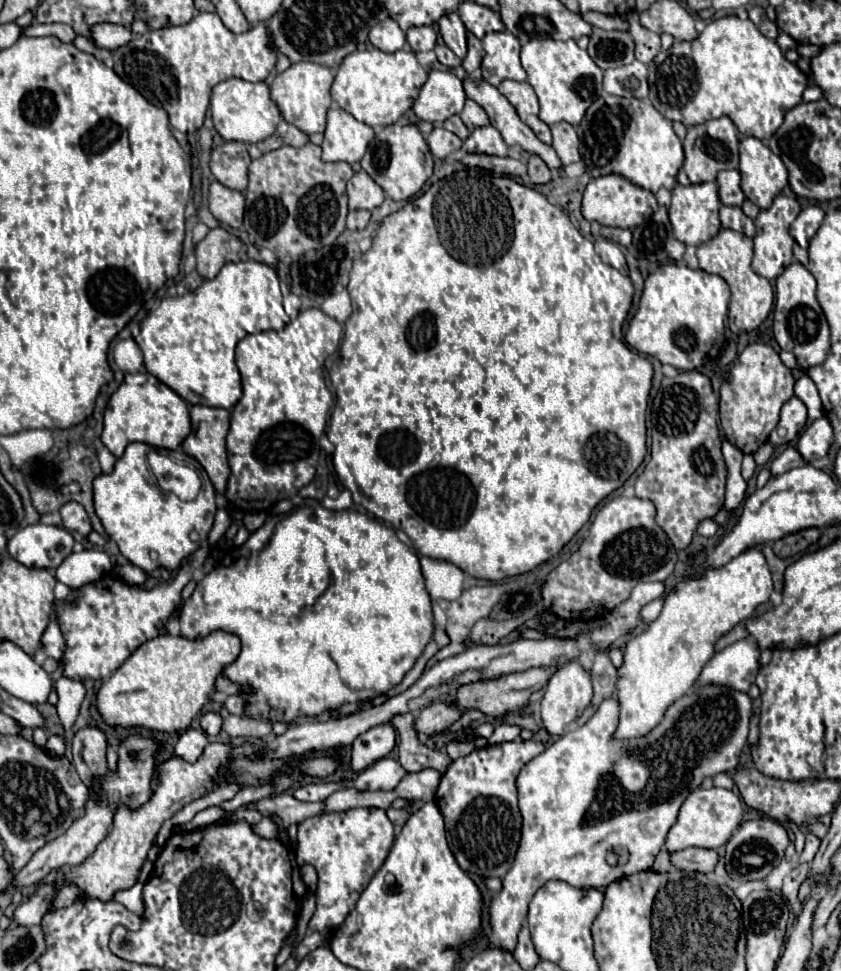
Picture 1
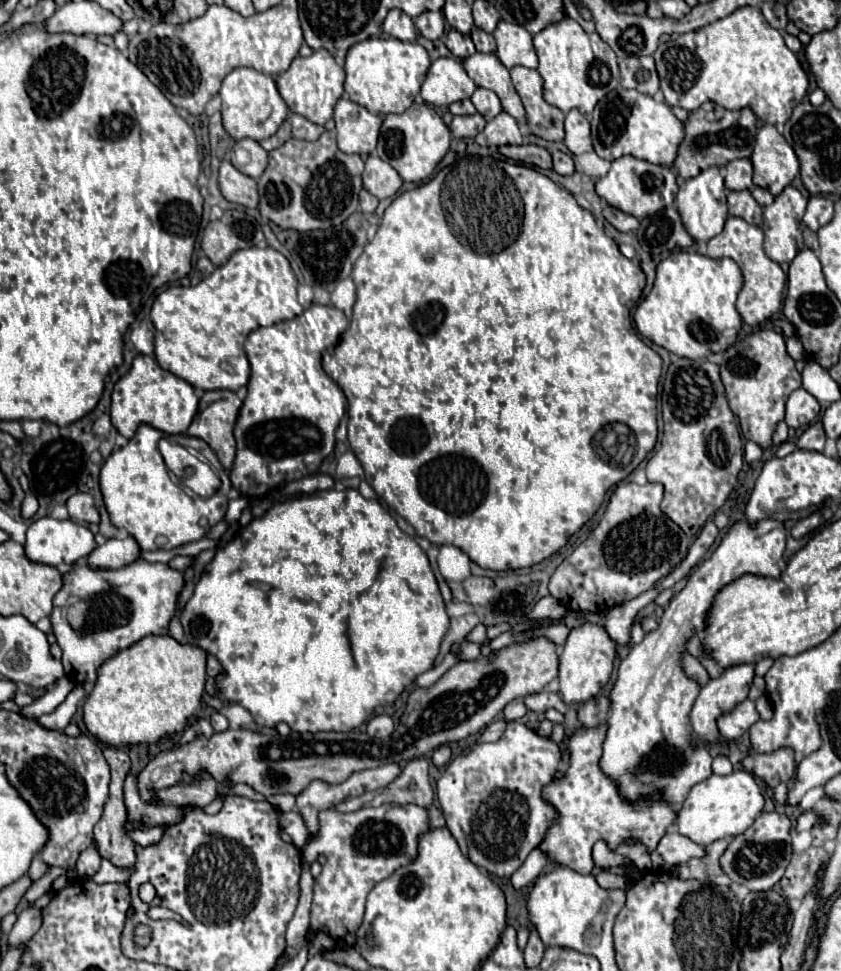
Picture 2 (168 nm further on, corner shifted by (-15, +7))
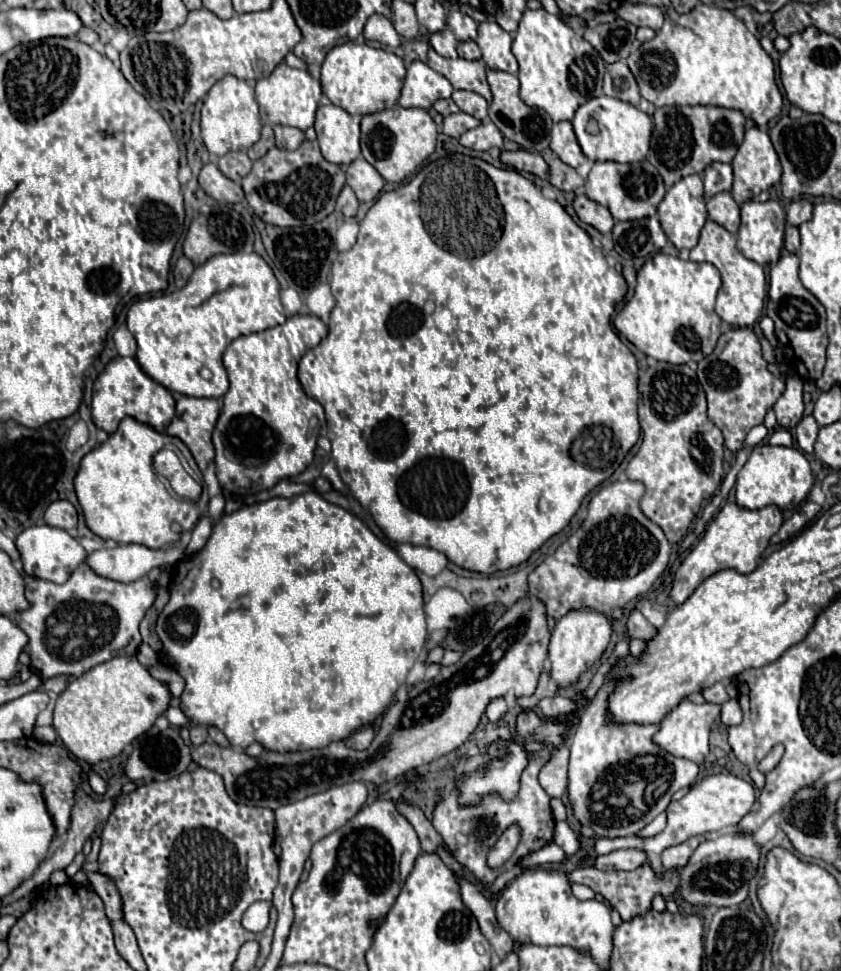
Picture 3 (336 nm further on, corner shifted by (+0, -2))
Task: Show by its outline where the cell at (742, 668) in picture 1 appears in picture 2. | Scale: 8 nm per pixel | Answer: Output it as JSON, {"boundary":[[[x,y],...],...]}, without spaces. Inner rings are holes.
{"boundary":[[[743,663],[743,665],[733,665],[733,667],[725,669],[717,679],[709,679],[709,683],[705,687],[701,687],[701,691],[695,699],[693,711],[691,711],[691,727],[699,735],[699,739],[705,741],[707,747],[711,747],[717,741],[717,735],[719,735],[717,725],[715,725],[717,717],[721,713],[733,709],[735,703],[739,703],[747,697],[753,677],[755,677],[755,665],[753,663]]]}

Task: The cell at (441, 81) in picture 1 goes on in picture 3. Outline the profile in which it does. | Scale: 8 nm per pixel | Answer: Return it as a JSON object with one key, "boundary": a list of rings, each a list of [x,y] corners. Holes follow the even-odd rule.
{"boundary":[[[414,60],[406,68],[406,78],[398,102],[404,108],[430,108],[440,98],[450,98],[454,92],[452,84],[428,64]]]}

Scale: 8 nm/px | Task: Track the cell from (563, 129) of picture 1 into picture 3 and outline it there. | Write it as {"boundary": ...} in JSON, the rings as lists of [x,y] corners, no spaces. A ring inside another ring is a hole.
{"boundary":[[[570,122],[554,124],[550,148],[558,154],[558,158],[562,162],[566,162],[572,168],[578,168],[586,160],[586,156],[580,150],[580,144],[578,144],[578,140],[574,136],[574,130],[572,130]]]}

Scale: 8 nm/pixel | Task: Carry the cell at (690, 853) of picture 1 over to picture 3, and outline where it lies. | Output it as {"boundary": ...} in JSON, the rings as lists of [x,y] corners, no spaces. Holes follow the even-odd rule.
{"boundary":[[[614,850],[604,856],[596,856],[594,866],[598,870],[634,870],[646,862],[646,854],[640,850]]]}

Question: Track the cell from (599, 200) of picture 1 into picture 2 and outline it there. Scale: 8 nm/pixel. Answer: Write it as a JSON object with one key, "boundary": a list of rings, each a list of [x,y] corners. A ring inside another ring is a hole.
{"boundary":[[[631,155],[627,157],[621,157],[621,159],[615,159],[611,163],[611,169],[605,177],[601,177],[595,185],[597,189],[597,195],[601,199],[605,199],[611,207],[627,213],[627,215],[633,215],[637,219],[643,219],[651,213],[657,213],[659,209],[665,207],[665,199],[663,199],[663,189],[665,189],[665,183],[669,181],[669,187],[671,187],[671,193],[675,195],[675,179],[673,179],[673,173],[671,169],[667,167],[661,167],[661,165],[653,165],[653,163],[647,163],[647,161],[639,161]]]}

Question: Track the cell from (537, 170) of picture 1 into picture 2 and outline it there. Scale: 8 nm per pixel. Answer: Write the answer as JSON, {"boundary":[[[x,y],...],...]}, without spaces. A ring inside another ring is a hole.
{"boundary":[[[555,149],[553,153],[553,171],[559,173],[559,175],[573,175],[575,173],[575,167],[573,167],[573,159],[571,155]]]}

